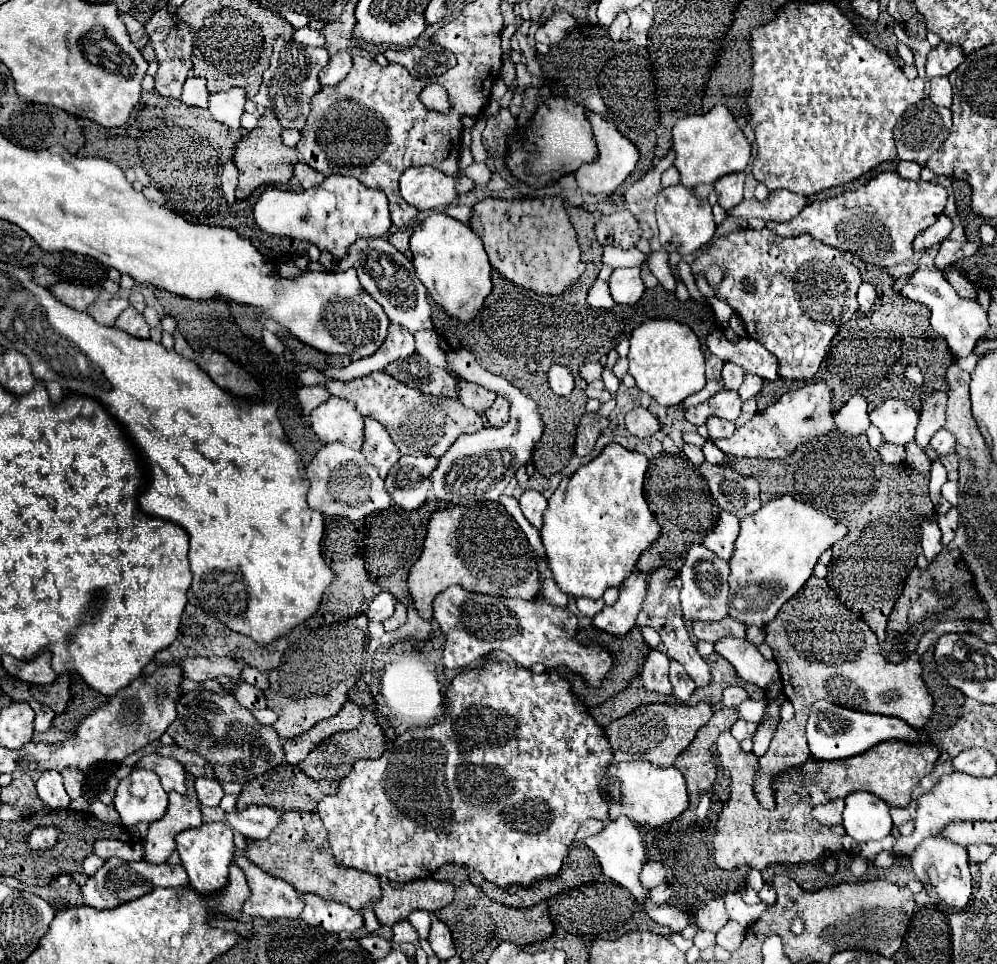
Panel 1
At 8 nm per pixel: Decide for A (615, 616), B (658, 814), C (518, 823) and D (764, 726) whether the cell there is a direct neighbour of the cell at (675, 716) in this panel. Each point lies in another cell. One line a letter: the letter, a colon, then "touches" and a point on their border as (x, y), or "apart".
A: apart
B: touches (645, 761)
C: touches (610, 745)
D: apart

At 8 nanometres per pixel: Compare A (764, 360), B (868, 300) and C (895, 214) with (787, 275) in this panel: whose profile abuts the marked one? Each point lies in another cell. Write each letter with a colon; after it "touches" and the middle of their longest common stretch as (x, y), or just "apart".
A: touches (768, 350)
B: touches (857, 298)
C: touches (810, 236)

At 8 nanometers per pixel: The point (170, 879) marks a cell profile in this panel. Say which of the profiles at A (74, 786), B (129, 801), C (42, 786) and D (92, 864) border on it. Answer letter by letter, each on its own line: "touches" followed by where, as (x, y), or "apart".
A: apart
B: apart
C: apart
D: touches (97, 869)

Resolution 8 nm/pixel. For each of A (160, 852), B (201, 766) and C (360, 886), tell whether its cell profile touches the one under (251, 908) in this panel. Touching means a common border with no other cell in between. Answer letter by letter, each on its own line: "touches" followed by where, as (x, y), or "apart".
A: apart
B: apart
C: touches (271, 874)

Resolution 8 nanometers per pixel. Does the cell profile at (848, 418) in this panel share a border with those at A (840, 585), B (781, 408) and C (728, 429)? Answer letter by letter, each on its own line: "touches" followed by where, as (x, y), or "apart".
A: touches (850, 436)
B: touches (833, 420)
C: apart

